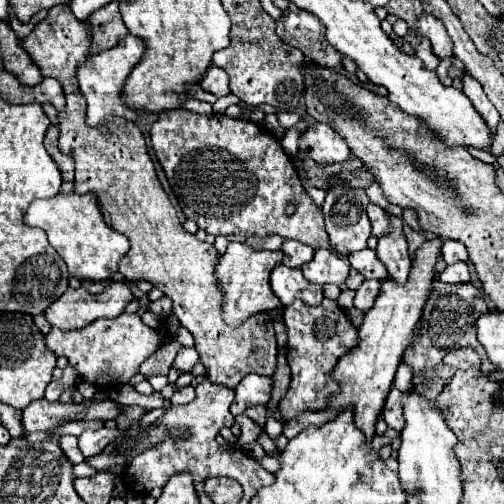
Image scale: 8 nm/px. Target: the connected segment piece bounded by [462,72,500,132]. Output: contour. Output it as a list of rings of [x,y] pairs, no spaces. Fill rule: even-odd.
[[[468,72],[462,74],[462,84],[464,84],[462,92],[470,98],[470,102],[472,102],[474,108],[480,112],[480,116],[486,120],[486,124],[490,126],[490,130],[496,132],[496,124],[498,124],[498,120],[500,120],[500,114],[498,114],[498,110],[494,108],[494,104],[488,100],[488,96],[484,94],[482,84],[478,84],[478,80],[474,80]]]

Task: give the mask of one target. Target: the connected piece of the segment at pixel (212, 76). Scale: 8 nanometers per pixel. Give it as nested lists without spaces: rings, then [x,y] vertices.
[[[218,66],[208,68],[208,72],[204,74],[200,86],[202,86],[206,92],[212,92],[214,96],[228,96],[228,94],[230,94],[228,74],[226,74],[222,68],[218,68]]]

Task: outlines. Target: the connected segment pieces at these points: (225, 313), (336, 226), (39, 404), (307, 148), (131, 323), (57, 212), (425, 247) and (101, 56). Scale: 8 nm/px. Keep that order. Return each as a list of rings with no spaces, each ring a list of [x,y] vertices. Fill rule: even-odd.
[[[230,242],[224,256],[220,256],[220,262],[216,266],[218,272],[218,286],[222,288],[222,318],[226,318],[226,324],[238,326],[242,320],[248,320],[250,316],[258,312],[270,312],[276,308],[282,308],[282,302],[274,296],[270,288],[270,272],[274,266],[282,262],[282,252],[254,252],[250,246],[242,242]]]
[[[348,182],[344,184],[336,184],[328,190],[326,194],[326,200],[322,204],[322,210],[324,210],[324,218],[326,218],[326,232],[330,236],[330,242],[332,246],[338,250],[338,252],[356,252],[356,250],[362,250],[366,248],[366,240],[370,238],[372,234],[372,228],[370,228],[370,220],[366,216],[366,204],[368,204],[368,196],[366,196],[366,190],[364,188],[352,188]]]
[[[34,400],[22,414],[22,424],[26,432],[52,432],[60,428],[62,424],[70,422],[66,416],[76,416],[78,412],[84,412],[82,404],[60,402],[48,402],[48,400]]]
[[[314,124],[298,140],[298,148],[318,164],[334,164],[350,158],[350,148],[328,124]]]
[[[122,312],[118,318],[100,318],[82,330],[64,332],[52,328],[50,334],[46,334],[46,346],[58,356],[66,356],[78,376],[98,388],[126,384],[140,370],[140,364],[164,344],[164,340],[166,336],[162,332],[146,326],[138,314],[128,312]]]
[[[60,192],[50,200],[34,200],[24,216],[24,222],[32,228],[40,228],[46,232],[50,246],[62,256],[62,260],[68,264],[68,272],[78,280],[88,278],[92,282],[102,282],[114,278],[120,258],[130,248],[126,236],[110,230],[92,192]]]
[[[430,240],[418,248],[410,276],[404,284],[396,284],[394,280],[382,282],[380,294],[378,294],[374,306],[366,312],[364,322],[358,330],[360,344],[354,350],[350,350],[346,356],[342,356],[334,368],[332,378],[340,384],[340,394],[334,396],[328,406],[334,408],[336,412],[342,412],[344,408],[352,406],[354,408],[354,424],[366,434],[368,442],[374,436],[376,418],[384,408],[386,396],[392,388],[396,368],[402,360],[404,350],[410,346],[410,338],[412,338],[412,332],[420,320],[422,306],[432,290],[434,264],[436,264],[440,246],[442,246],[442,240]]]
[[[128,34],[114,48],[110,48],[106,52],[98,52],[96,56],[86,56],[86,60],[78,66],[76,78],[78,78],[78,84],[80,84],[80,92],[86,98],[86,106],[88,106],[86,124],[88,126],[100,126],[100,124],[104,124],[108,114],[122,116],[122,118],[132,120],[132,122],[138,120],[136,112],[132,112],[130,108],[124,108],[120,92],[122,92],[124,80],[128,78],[128,74],[132,72],[132,68],[140,62],[140,58],[144,56],[144,52],[146,52],[146,44],[140,38]]]

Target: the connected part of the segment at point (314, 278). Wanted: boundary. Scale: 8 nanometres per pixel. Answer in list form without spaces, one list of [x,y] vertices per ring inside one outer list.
[[[324,248],[316,250],[314,258],[310,262],[306,262],[306,266],[302,266],[306,280],[310,280],[314,284],[332,282],[336,286],[344,284],[344,280],[348,278],[348,270],[350,270],[348,260],[342,260],[334,252],[324,250]]]

